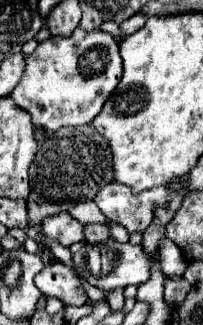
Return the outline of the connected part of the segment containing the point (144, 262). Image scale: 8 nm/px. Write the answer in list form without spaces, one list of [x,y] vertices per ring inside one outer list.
[[[116,240],[108,242],[108,248],[114,248],[114,252],[120,254],[118,262],[114,264],[112,272],[108,276],[92,276],[86,266],[86,250],[80,250],[74,254],[74,264],[78,272],[92,284],[102,290],[114,290],[114,288],[126,288],[128,284],[140,286],[144,280],[148,280],[152,268],[160,262],[160,254],[146,254],[142,246],[132,244],[120,244]]]

